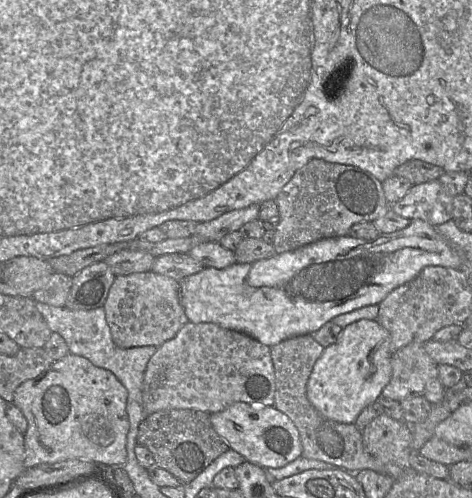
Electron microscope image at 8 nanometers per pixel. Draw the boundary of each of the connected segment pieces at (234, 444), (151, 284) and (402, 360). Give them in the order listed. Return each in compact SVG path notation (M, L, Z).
M236 402L220 412L210 414L210 422L216 433L228 443L232 450L265 471L284 467L302 456L298 429L288 416L274 406Z
M152 271L116 276L103 308L112 340L120 348L159 347L189 322L180 301L180 282Z
M411 343L395 351L391 358L392 375L382 396L401 401L423 396L426 383L438 376L438 364L428 355L425 343Z

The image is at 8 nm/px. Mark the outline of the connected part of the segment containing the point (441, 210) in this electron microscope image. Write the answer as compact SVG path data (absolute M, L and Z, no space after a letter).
M438 180L413 185L407 194L390 208L397 215L411 220L422 220L438 226L452 219L453 197L449 196Z

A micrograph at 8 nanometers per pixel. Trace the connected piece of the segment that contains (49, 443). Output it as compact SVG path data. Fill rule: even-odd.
M72 353L54 361L38 377L23 382L15 390L13 403L28 422L25 467L69 459L124 466L130 428L127 397L127 389L111 371Z

